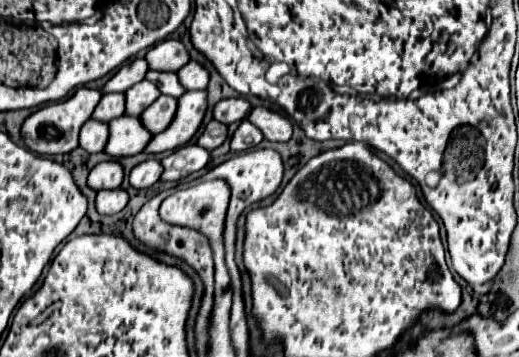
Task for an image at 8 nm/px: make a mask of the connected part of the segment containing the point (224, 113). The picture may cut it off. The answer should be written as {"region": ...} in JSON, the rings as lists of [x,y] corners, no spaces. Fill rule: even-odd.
{"region":[[[229,98],[229,100],[219,100],[213,108],[213,118],[217,122],[223,122],[223,124],[233,124],[237,120],[243,120],[247,118],[251,106],[245,98]]]}

